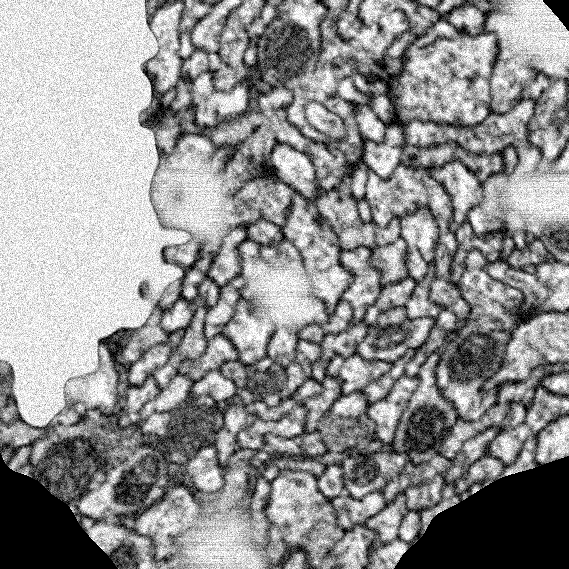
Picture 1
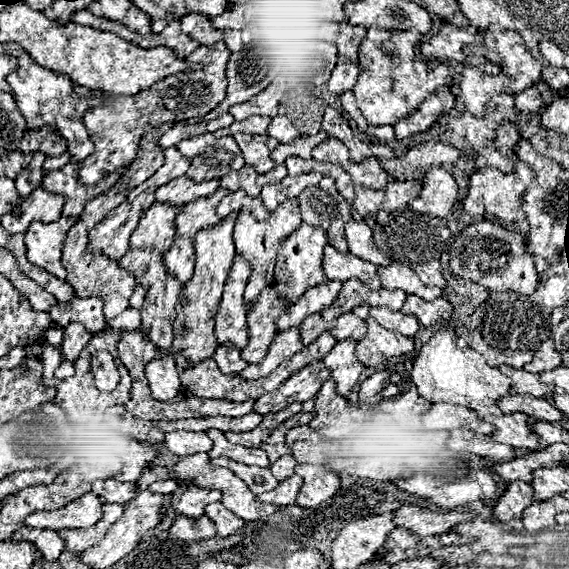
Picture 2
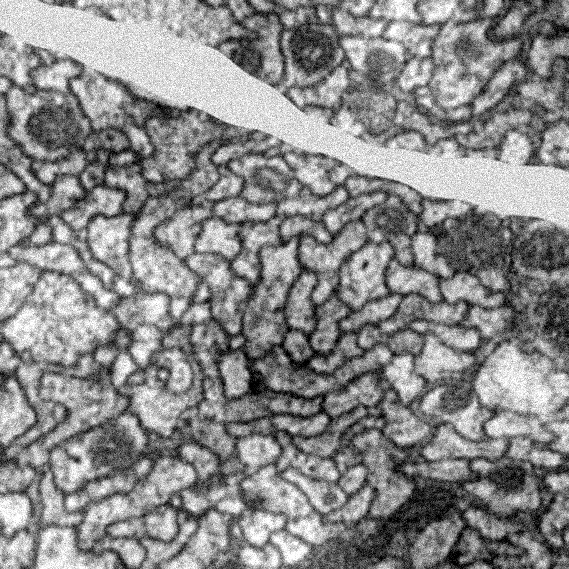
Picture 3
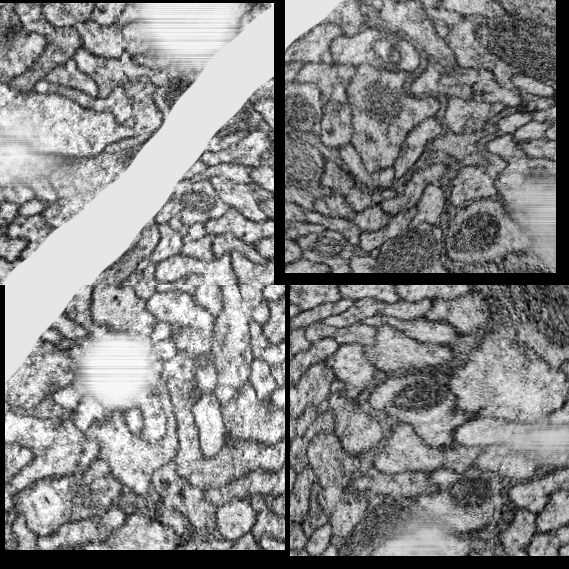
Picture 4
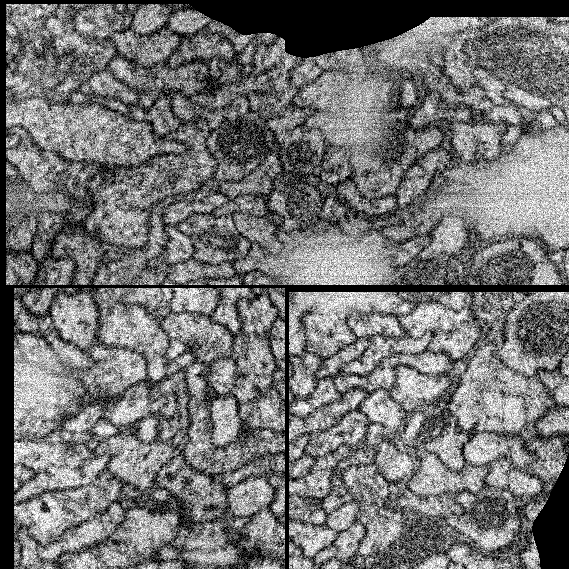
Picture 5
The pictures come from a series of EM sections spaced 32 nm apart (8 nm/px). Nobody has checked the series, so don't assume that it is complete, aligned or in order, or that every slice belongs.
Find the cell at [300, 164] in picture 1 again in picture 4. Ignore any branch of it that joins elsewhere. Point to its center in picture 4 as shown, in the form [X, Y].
[208, 413]

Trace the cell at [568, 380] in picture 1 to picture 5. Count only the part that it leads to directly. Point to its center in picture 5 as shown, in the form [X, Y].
[103, 84]

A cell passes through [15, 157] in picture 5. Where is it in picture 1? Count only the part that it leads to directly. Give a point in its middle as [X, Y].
[559, 284]

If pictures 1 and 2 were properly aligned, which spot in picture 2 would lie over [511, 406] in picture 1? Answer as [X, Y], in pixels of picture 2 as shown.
[190, 32]

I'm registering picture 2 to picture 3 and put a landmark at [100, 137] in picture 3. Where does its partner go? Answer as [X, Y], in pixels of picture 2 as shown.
[36, 136]

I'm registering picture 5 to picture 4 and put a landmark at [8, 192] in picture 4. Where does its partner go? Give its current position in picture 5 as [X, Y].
[47, 202]

